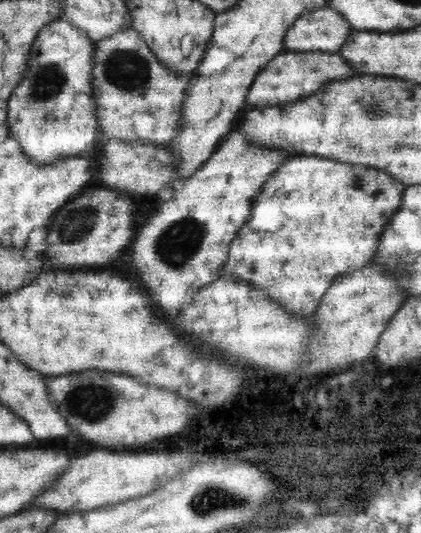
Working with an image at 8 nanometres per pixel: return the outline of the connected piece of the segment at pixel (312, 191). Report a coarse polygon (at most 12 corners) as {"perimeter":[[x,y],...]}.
{"perimeter":[[293,156],[221,277],[295,317],[371,263],[401,182]]}

